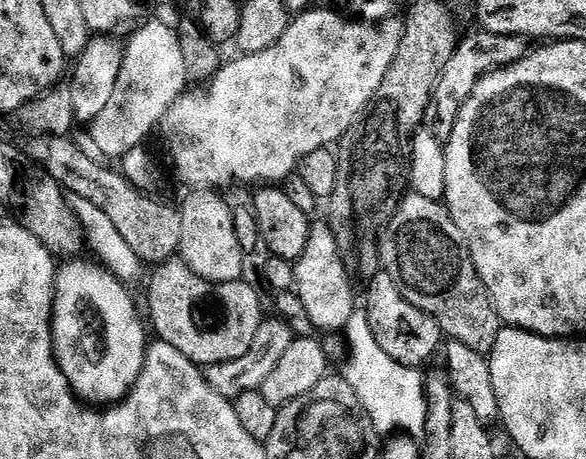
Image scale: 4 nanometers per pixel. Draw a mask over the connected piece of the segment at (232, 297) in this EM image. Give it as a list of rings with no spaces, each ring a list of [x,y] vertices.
[[[180,258],[157,265],[146,288],[146,304],[150,307],[148,324],[161,343],[172,346],[184,354],[193,364],[211,366],[228,363],[252,350],[253,339],[264,319],[262,300],[252,285],[245,279],[233,280],[217,285],[218,300],[222,303],[222,324],[215,328],[201,328],[198,325],[198,287],[200,281],[194,272]]]

